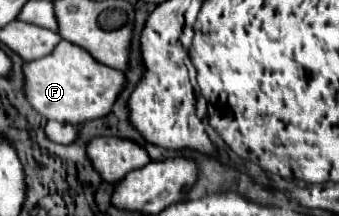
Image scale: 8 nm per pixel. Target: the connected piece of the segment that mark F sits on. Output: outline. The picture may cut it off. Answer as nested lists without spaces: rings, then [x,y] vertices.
[[[65,39],[55,47],[51,55],[25,63],[23,73],[27,101],[49,121],[65,121],[73,125],[109,115],[127,83],[123,71],[99,65],[91,53],[79,49],[79,45],[71,45]]]

